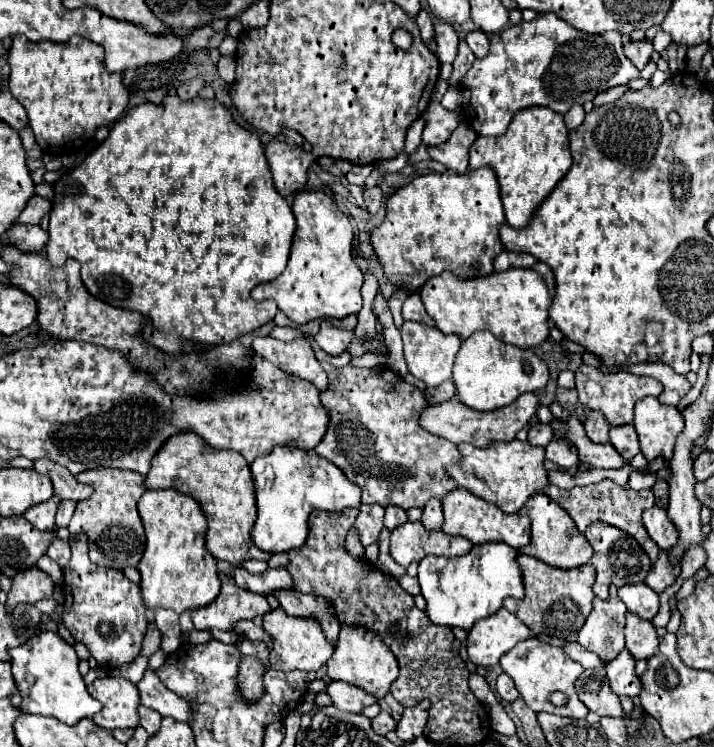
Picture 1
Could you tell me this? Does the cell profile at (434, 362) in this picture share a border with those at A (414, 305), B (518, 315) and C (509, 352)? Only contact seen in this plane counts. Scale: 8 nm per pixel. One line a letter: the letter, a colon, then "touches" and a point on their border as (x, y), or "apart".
A: touches (419, 322)
B: touches (448, 334)
C: touches (454, 359)

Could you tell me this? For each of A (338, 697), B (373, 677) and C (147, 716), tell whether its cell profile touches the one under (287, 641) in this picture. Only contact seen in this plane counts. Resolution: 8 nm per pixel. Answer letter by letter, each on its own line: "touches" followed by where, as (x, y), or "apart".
A: apart
B: touches (330, 656)
C: apart

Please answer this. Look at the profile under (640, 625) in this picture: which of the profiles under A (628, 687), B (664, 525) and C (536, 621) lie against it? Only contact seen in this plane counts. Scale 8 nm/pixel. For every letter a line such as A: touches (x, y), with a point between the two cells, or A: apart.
A: touches (630, 654)
B: apart
C: apart

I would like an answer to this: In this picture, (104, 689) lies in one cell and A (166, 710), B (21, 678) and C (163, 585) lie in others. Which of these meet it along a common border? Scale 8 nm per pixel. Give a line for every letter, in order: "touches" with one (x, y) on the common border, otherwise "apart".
A: touches (138, 693)
B: touches (96, 699)
C: apart

